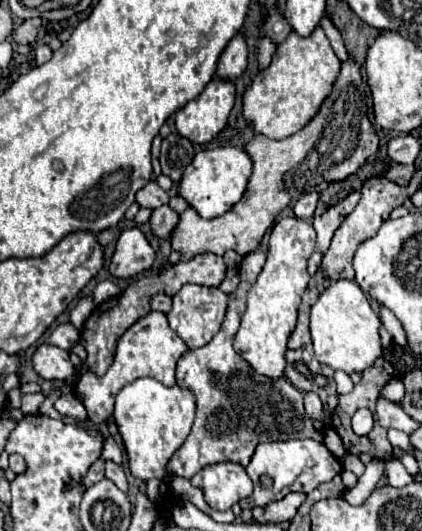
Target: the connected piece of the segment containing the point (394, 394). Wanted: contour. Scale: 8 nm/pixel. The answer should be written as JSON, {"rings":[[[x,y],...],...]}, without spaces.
{"rings":[[[391,379],[391,383],[387,383],[381,391],[381,397],[387,401],[393,401],[393,403],[399,403],[403,399],[403,395],[405,395],[405,389],[399,379]]]}

